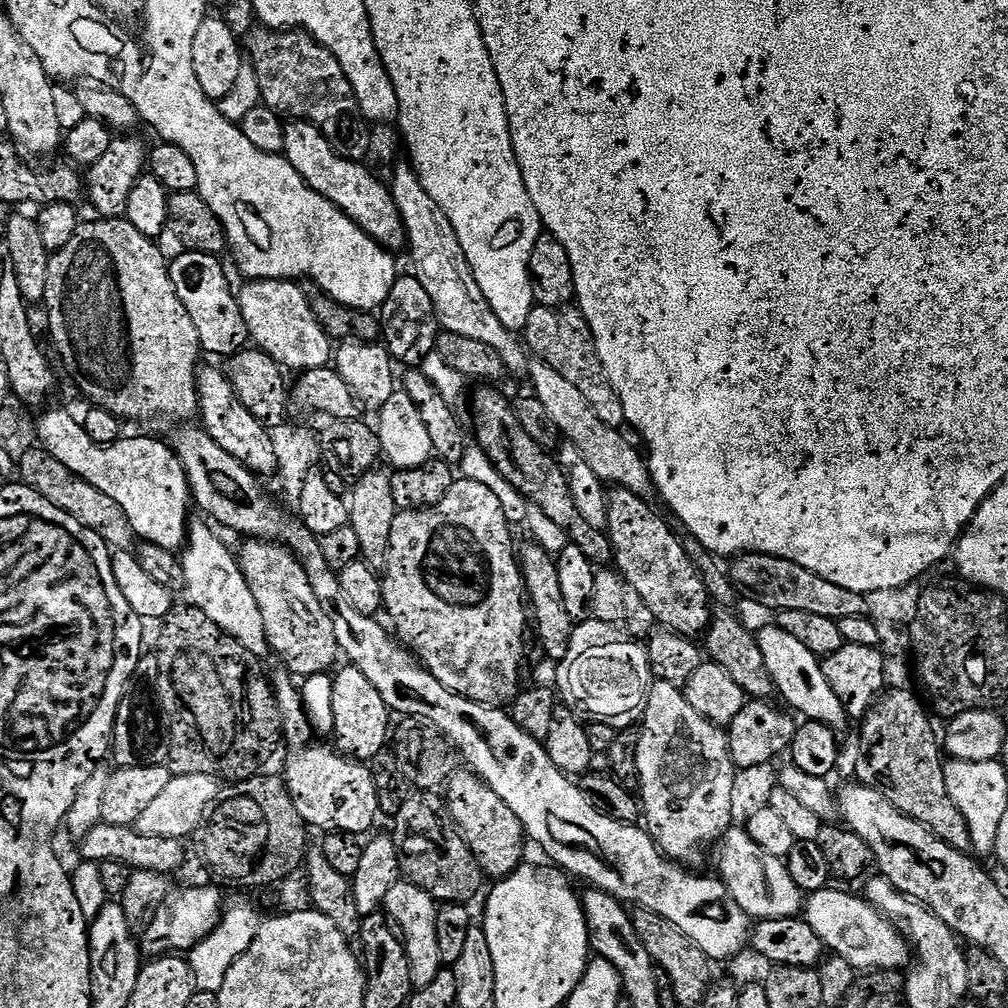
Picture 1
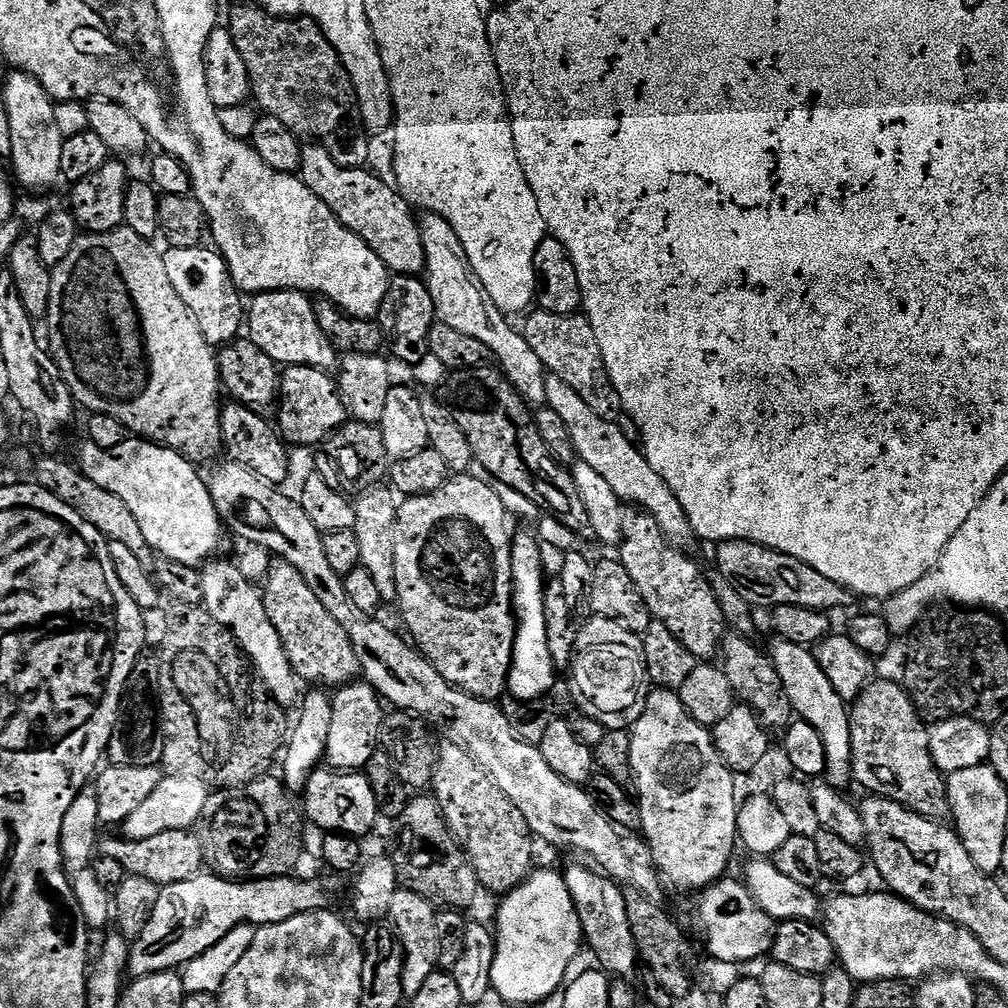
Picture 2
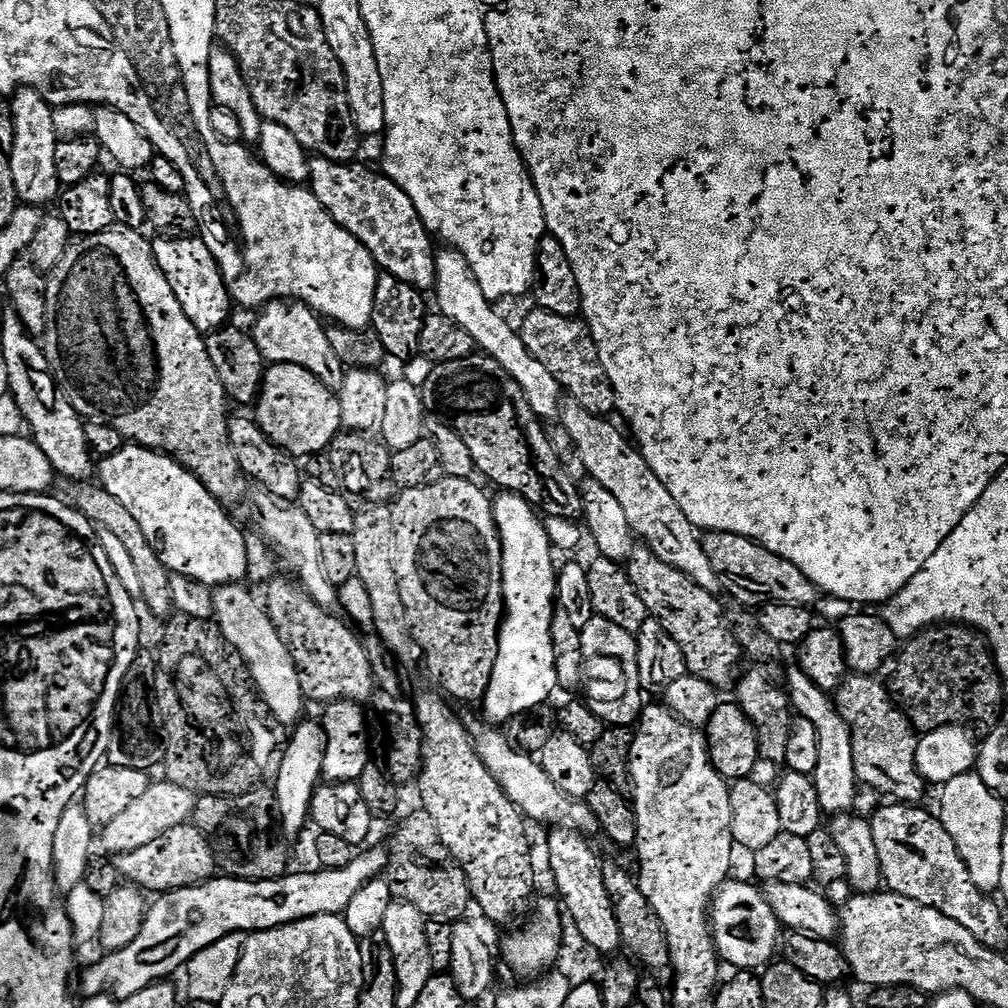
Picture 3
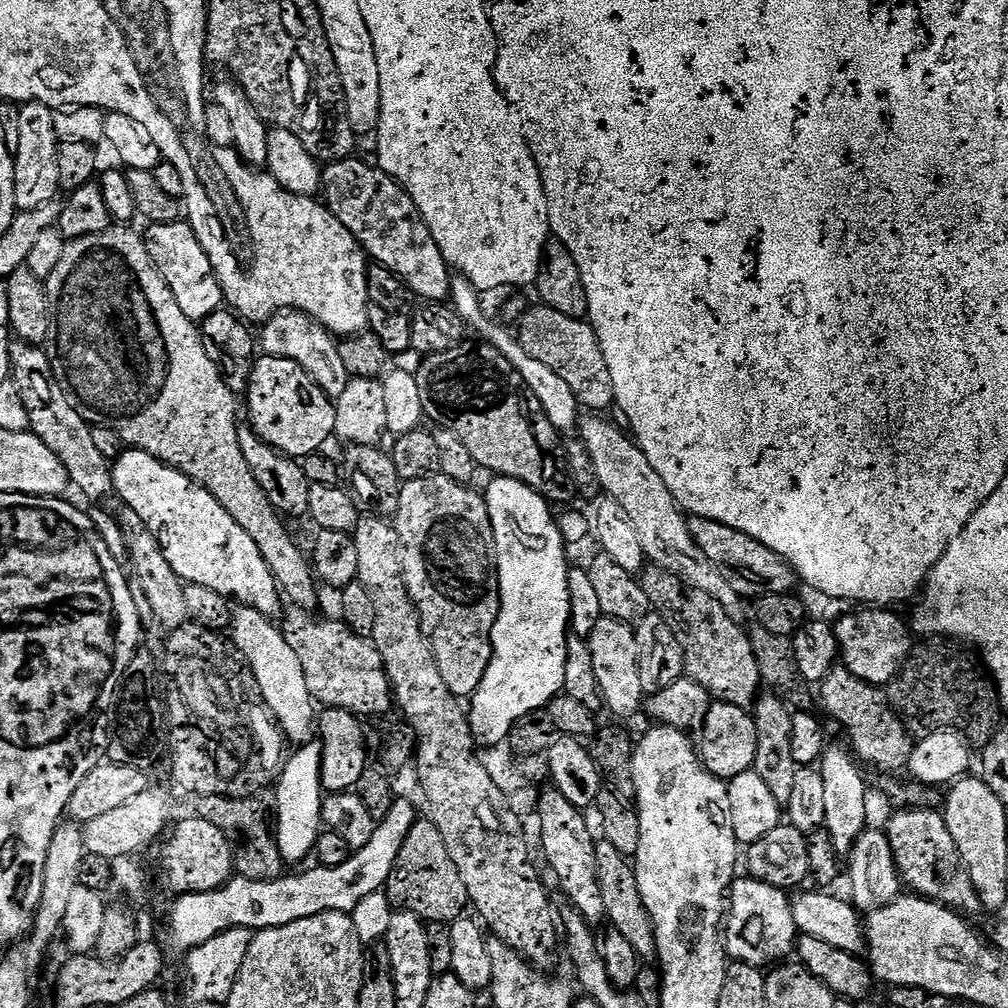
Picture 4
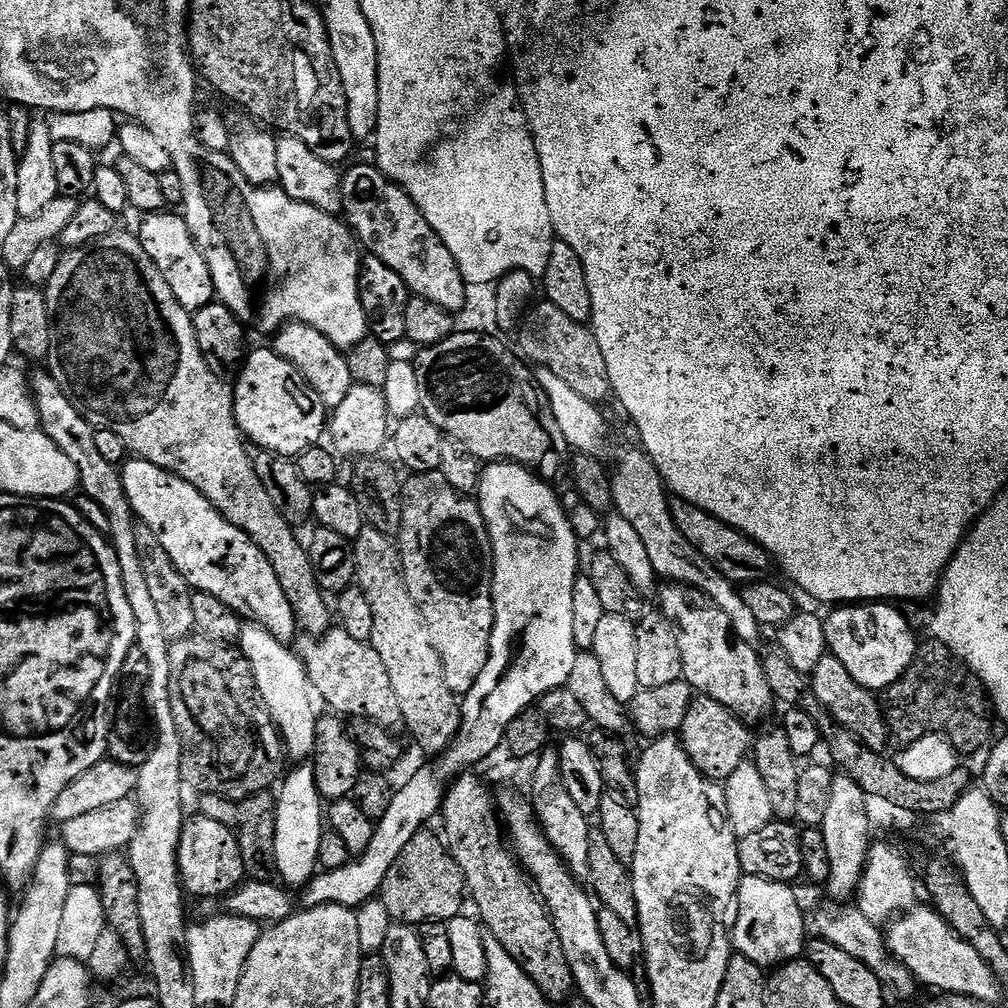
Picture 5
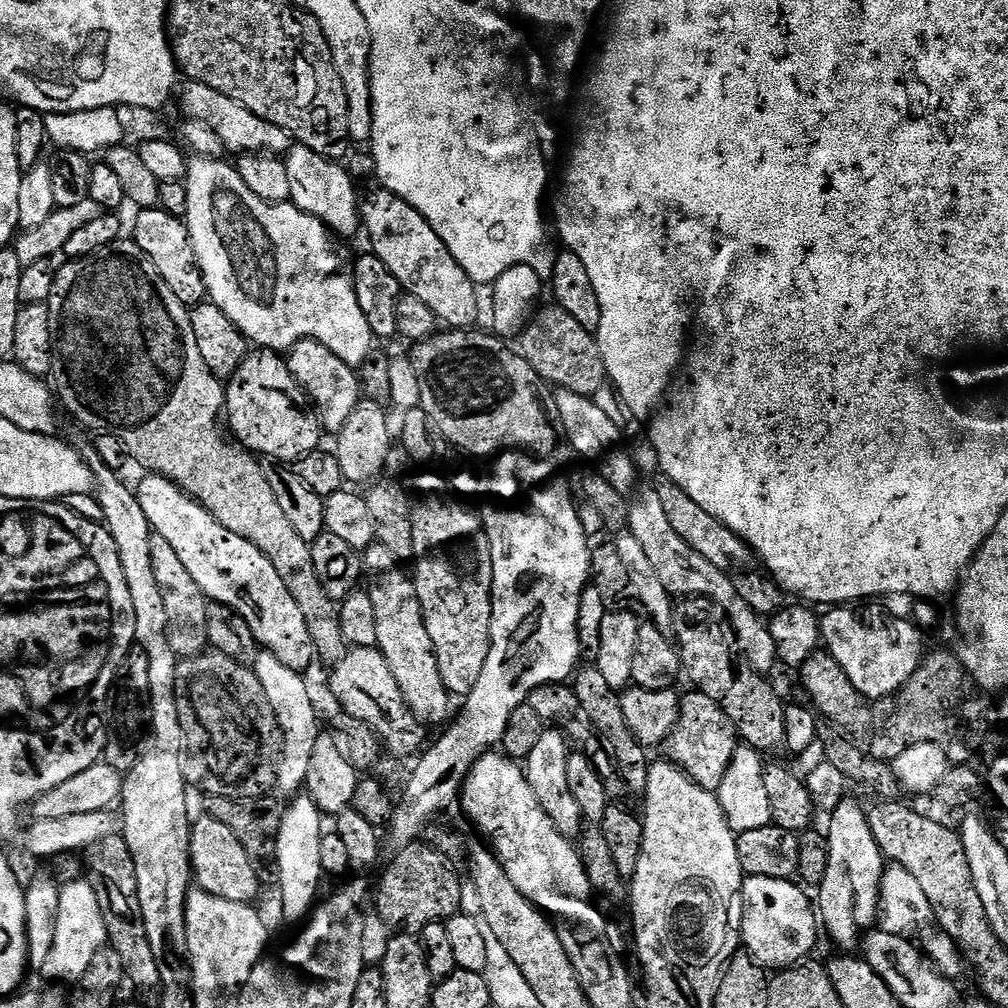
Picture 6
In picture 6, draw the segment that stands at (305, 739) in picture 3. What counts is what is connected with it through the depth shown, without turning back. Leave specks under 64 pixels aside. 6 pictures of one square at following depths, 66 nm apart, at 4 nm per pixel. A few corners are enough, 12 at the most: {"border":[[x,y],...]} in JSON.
{"border":[[297,795],[280,818],[280,908],[307,921],[324,876],[322,813]]}

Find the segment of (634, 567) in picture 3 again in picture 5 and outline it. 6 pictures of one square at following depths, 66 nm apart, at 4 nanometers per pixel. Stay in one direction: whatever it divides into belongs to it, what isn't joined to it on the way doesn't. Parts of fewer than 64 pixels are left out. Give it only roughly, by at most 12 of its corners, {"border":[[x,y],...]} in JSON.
{"border":[[671,582],[658,608],[682,679],[749,726],[778,701],[761,653],[702,590]]}

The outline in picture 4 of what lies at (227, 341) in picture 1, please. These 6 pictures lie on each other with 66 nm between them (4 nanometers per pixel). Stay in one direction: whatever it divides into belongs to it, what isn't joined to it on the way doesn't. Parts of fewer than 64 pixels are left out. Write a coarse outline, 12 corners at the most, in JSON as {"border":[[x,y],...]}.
{"border":[[148,224],[146,250],[193,322],[224,291],[191,224]]}

